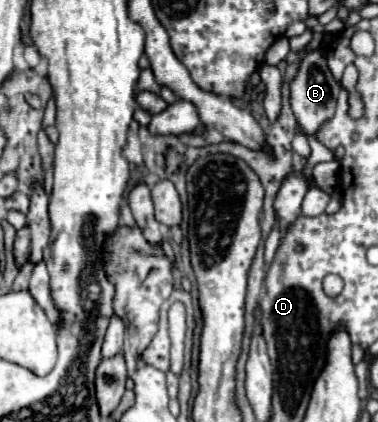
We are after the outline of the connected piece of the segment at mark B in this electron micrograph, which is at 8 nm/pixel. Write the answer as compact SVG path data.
M308 50L306 56L302 58L300 66L298 66L298 72L296 72L294 80L290 82L290 104L292 104L292 110L296 114L296 120L298 120L300 128L306 134L314 136L316 130L322 126L322 122L332 118L338 94L340 94L340 84L330 74L324 52L322 50Z

